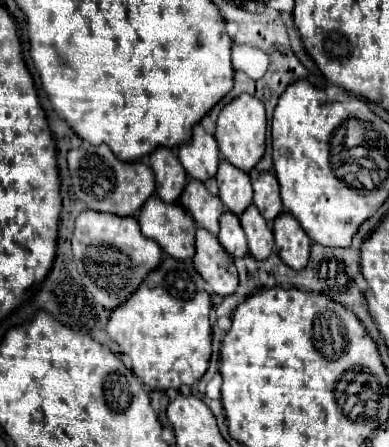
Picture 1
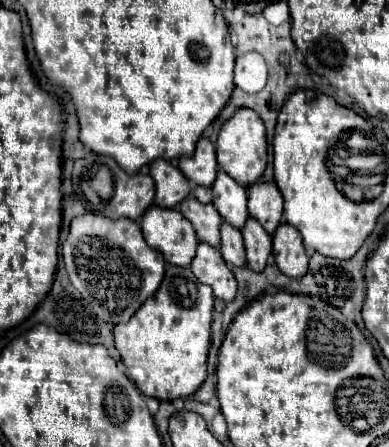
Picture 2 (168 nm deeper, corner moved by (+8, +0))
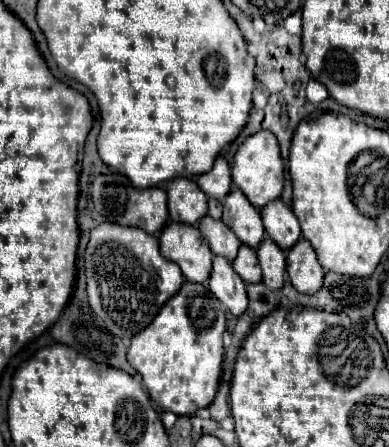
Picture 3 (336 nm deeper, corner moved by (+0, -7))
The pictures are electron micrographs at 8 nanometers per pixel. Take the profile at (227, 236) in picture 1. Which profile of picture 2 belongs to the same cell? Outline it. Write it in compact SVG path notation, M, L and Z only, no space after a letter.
M224 221L220 227L220 237L222 237L222 241L220 241L218 251L222 253L224 261L234 267L244 267L246 255L244 255L244 243L240 237L240 229L236 229L236 227L228 225L228 221Z

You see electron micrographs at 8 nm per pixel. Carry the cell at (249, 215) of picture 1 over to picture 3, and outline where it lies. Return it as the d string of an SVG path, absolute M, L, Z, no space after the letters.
M268 238L260 244L260 248L256 252L258 252L260 266L262 266L262 282L268 288L272 288L272 292L276 292L276 288L282 288L282 284L284 284L286 252L276 248L276 244Z

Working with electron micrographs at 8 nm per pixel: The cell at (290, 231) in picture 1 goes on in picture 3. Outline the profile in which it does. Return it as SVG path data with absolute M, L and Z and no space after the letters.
M300 238L286 254L288 264L288 276L292 286L298 292L314 294L320 290L320 284L324 280L324 270L316 258L314 248L308 244L308 240Z

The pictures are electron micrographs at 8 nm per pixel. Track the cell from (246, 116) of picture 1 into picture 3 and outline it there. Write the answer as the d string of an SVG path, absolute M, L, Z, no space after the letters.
M260 130L252 134L236 152L234 156L234 166L232 166L232 180L236 188L244 192L244 196L250 200L252 206L262 210L268 202L278 200L282 190L284 190L284 162L280 154L278 140L272 132Z

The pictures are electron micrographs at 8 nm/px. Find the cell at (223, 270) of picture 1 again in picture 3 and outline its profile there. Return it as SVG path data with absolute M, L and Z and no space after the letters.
M214 256L214 268L208 280L210 292L234 314L242 316L246 306L248 306L248 296L246 296L246 284L236 276L232 264L224 260L222 256Z

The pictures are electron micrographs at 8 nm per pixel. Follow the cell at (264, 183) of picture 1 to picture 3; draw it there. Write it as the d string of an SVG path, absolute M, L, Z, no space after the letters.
M282 200L270 202L266 208L260 210L260 214L262 214L268 238L274 240L274 244L278 244L282 250L292 248L292 244L300 240L298 218L292 212L292 208L286 206Z

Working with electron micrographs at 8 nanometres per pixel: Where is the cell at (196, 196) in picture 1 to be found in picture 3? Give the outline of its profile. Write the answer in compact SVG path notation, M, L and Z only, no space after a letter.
M204 216L200 220L198 228L200 228L202 236L208 240L208 244L216 256L224 256L230 262L236 258L236 252L240 248L240 240L224 222Z

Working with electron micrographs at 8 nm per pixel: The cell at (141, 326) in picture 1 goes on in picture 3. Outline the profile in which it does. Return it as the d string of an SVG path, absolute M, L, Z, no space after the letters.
M184 282L180 292L164 304L156 320L132 338L128 362L142 374L150 398L176 416L192 416L208 408L216 396L224 356L226 310L206 284Z

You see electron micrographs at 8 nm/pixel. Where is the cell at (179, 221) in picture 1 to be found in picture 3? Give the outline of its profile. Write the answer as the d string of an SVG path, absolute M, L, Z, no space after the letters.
M170 222L160 232L160 252L180 266L188 282L204 284L212 272L212 250L198 226Z

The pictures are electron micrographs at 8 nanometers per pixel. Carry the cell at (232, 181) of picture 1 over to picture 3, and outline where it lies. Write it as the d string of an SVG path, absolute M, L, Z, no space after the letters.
M232 188L232 192L226 196L222 220L236 232L240 242L248 244L250 248L258 248L260 240L266 236L260 210L254 208L238 188Z

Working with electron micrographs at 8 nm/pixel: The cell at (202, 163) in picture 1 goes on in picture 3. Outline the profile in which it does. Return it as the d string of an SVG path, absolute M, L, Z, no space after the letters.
M218 156L212 170L198 176L198 186L200 190L210 196L210 198L216 198L216 200L224 200L224 196L230 192L232 188L232 178L230 178L230 166L228 162Z

